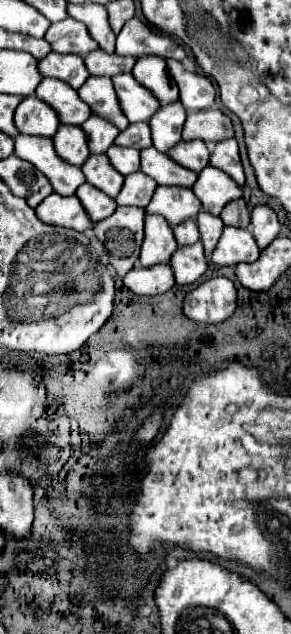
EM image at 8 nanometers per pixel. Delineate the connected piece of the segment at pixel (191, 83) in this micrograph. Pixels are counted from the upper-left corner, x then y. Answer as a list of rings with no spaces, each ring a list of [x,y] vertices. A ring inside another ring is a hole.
[[[168,60],[168,70],[180,88],[180,100],[188,112],[206,110],[214,104],[214,86],[206,76],[184,70],[178,60]]]

